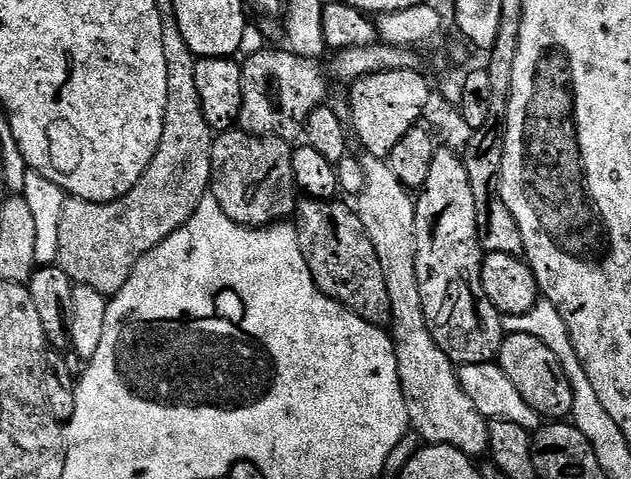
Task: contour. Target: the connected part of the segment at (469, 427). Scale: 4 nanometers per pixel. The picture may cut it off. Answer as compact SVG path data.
M363 154L360 162L364 169L366 185L356 199L356 210L368 237L372 241L372 249L376 249L376 257L380 257L380 269L384 269L384 285L388 285L388 301L392 301L392 338L398 377L410 427L423 444L439 447L448 445L452 449L462 451L465 455L485 456L490 445L490 429L488 421L479 413L472 401L468 401L458 384L456 365L432 341L432 333L428 333L428 321L424 321L424 305L420 301L420 285L416 281L416 213L414 212L415 196L392 173L389 162L378 159L375 155Z

